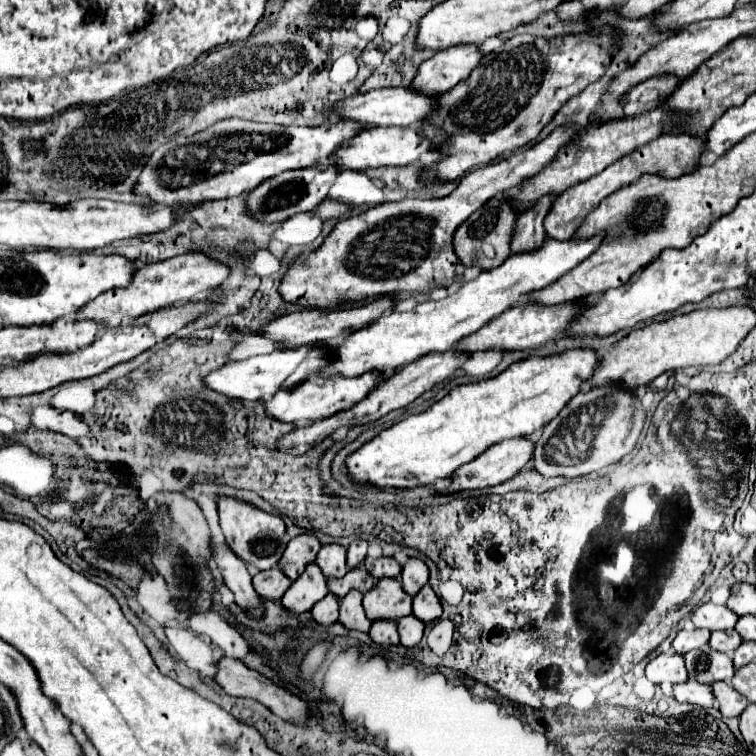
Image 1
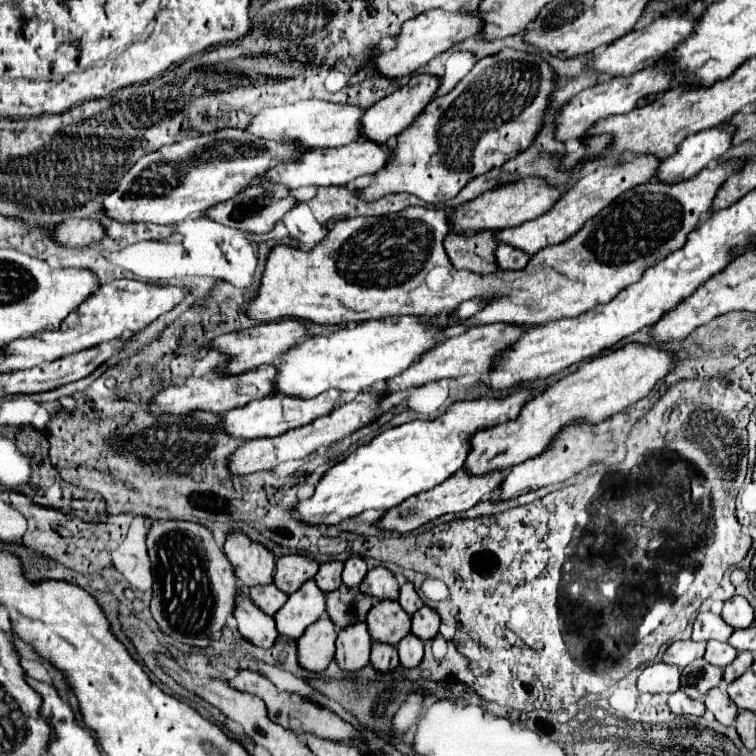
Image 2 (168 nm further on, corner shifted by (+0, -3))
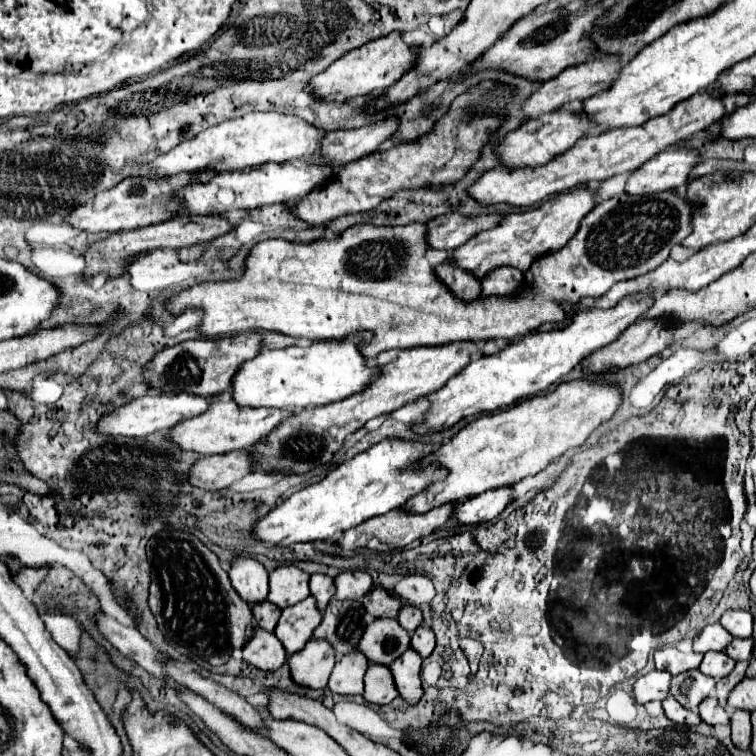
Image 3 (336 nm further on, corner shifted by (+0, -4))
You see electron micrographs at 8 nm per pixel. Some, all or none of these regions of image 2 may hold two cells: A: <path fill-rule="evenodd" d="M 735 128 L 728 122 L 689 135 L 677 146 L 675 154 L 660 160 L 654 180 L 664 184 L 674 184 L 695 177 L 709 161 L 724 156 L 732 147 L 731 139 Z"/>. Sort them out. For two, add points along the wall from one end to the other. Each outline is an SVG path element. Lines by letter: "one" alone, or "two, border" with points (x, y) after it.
A: one

